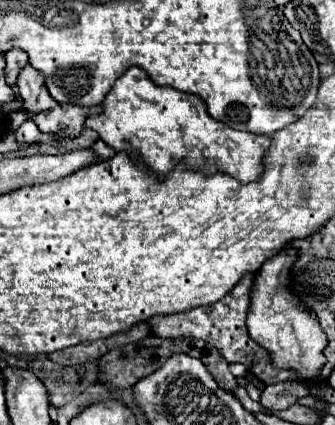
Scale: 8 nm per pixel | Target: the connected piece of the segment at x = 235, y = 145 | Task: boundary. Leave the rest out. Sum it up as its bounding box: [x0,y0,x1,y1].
[87,67,271,183]

